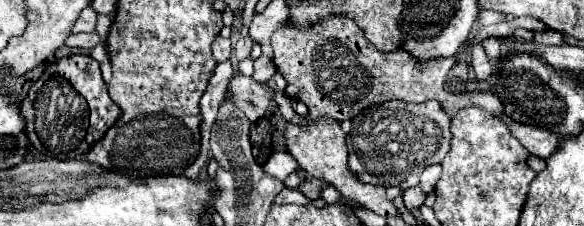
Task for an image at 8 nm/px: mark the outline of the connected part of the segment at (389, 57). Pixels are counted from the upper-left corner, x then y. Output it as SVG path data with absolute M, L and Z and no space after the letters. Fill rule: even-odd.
M348 16L322 18L310 24L308 28L296 26L290 20L286 20L278 24L278 28L274 30L270 38L270 46L274 50L276 70L286 80L286 90L284 90L286 96L294 100L302 100L310 108L310 120L332 118L344 122L358 116L364 108L378 106L382 102L400 100L408 104L420 104L434 98L442 104L444 110L448 110L450 118L456 116L458 106L480 106L484 110L490 110L492 114L508 122L518 142L534 156L548 158L562 144L560 136L554 132L536 126L516 124L514 120L510 120L500 100L492 94L472 92L472 94L458 96L444 90L444 78L448 70L456 64L454 58L432 60L432 64L424 64L424 68L420 68L420 64L412 64L412 58L404 50L394 50L394 52L376 50L366 40L360 26Z

